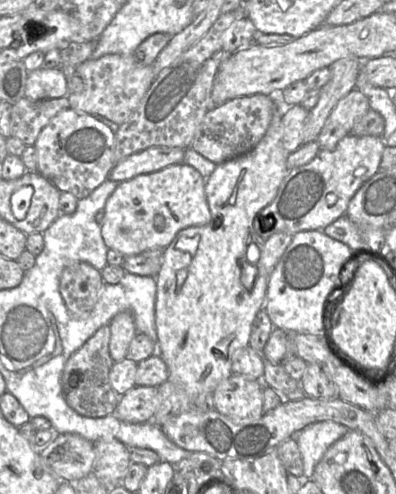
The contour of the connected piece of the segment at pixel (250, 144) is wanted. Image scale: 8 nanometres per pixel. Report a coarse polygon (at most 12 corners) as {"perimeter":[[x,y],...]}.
{"perimeter":[[264,94],[204,116],[190,147],[215,164],[253,150],[275,107]]}

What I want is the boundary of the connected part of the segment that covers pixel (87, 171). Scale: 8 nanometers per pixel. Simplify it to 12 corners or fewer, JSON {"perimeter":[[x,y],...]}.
{"perimeter":[[62,110],[33,145],[37,172],[83,199],[115,165],[115,133]]}

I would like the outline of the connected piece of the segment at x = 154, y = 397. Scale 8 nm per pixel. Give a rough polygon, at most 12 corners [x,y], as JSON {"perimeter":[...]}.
{"perimeter":[[134,386],[119,396],[114,414],[126,423],[152,421],[159,389]]}

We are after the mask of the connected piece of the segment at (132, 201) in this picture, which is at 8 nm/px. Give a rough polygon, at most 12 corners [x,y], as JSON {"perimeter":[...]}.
{"perimeter":[[187,164],[119,183],[106,246],[129,257],[209,224],[206,178]]}

